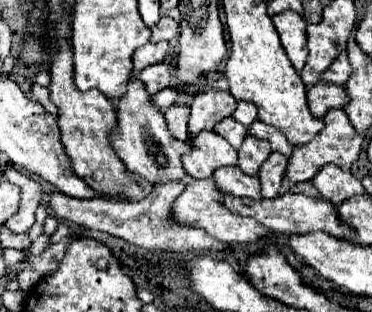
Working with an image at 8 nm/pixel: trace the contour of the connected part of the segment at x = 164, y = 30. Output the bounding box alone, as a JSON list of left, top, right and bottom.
[151,18,179,42]

